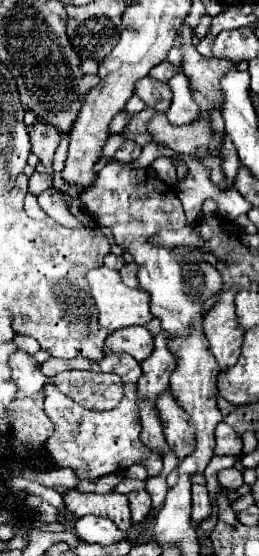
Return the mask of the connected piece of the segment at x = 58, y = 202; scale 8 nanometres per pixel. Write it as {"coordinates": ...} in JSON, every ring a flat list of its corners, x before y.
{"coordinates":[[55,189,43,191,43,193,39,195,39,205,41,205,41,209,43,209,49,217,53,217,55,221,59,221,61,225,76,229,86,228,67,211,67,205,65,205,65,201,63,201,63,195,61,195,59,191,55,191]]}

